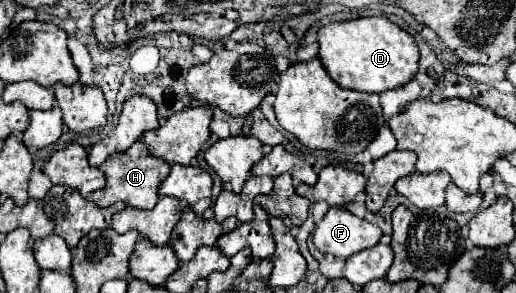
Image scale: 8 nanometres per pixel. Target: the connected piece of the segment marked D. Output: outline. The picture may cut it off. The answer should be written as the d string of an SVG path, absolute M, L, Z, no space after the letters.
M361 17L343 23L329 23L319 29L319 59L331 79L343 89L383 93L407 85L419 69L419 49L405 29L385 17Z

